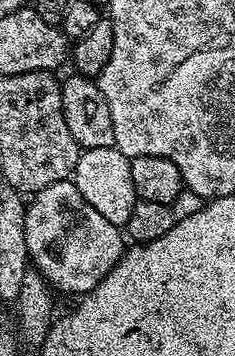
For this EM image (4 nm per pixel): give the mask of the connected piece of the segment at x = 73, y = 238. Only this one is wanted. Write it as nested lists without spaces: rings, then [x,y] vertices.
[[[62,179],[59,183],[49,185],[38,192],[34,199],[35,203],[31,201],[26,204],[24,217],[25,245],[28,247],[30,262],[56,292],[68,291],[74,297],[86,295],[115,268],[117,261],[123,256],[124,232],[105,221],[105,217],[101,217],[101,213],[97,213],[97,209],[93,209],[93,205],[85,201],[85,197],[81,197],[77,185],[71,179]]]

